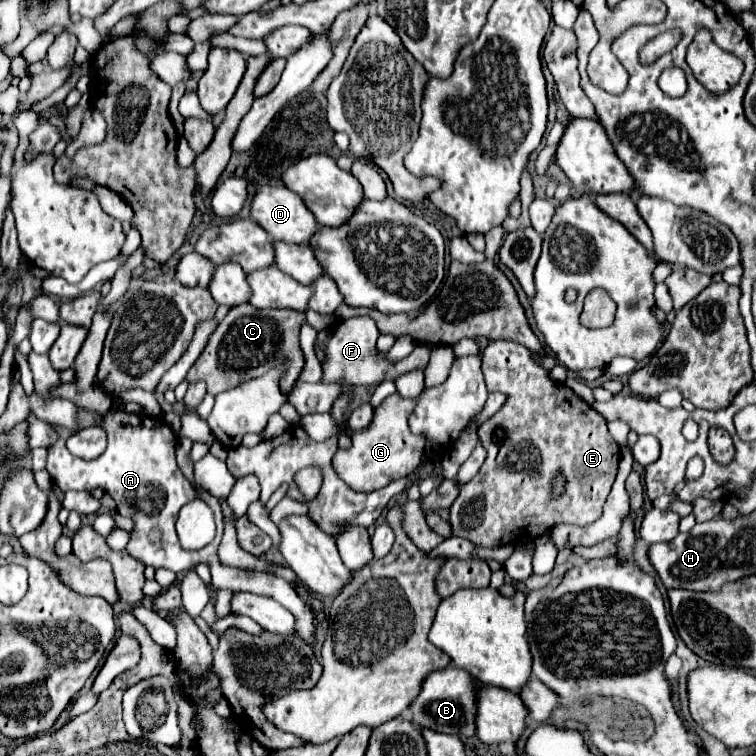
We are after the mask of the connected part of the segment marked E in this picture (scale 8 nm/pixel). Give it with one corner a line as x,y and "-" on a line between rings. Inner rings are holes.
490,341
482,351
482,371
488,391
502,391
508,395
504,407
478,427
480,443
486,449
486,461
478,475
470,479
458,493
450,507
452,537
468,539
476,547
498,545
522,545
540,537
556,523
590,525
602,515
604,501
612,489
618,473
618,443
610,437
606,419
600,417
588,403
574,395
564,383
552,381
548,371
530,359
530,351
512,341
-
564,473
568,483
566,491
558,499
550,499
552,475

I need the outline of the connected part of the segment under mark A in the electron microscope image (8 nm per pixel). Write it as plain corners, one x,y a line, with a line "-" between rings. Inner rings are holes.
78,407
78,415
76,415
76,431
88,429
88,427
100,427
104,429
106,437
108,437
108,447
106,451
91,461
72,457
70,451
66,449
66,439
75,431
70,432
68,427
56,425
52,423
52,429
58,433
58,441
54,445
48,447
48,461
46,461
46,471
50,473
50,477
54,479
54,483
62,489
62,491
104,489
114,501
116,501
116,509
120,515
130,517
134,521
134,533
130,537
128,543
128,553
142,561
144,565
152,565
152,567
164,567
170,569
174,573
180,571
188,571
192,565
198,563
208,563
210,571
212,571
212,583
218,589
230,589
230,591
250,591
250,593
264,593
270,595
274,599
278,599
294,617
298,627
300,637
306,643
314,643
316,641
316,627
314,627
314,613
312,609
302,603
302,599
296,595
296,591
292,589
292,585
288,581
284,581
282,577
274,577
274,575
262,575
262,573
246,573
246,571
238,571
238,567
228,567
222,565
218,561
218,545
222,539
222,511
218,505
218,499
208,495
202,495
202,501
206,501
206,505
214,511
216,517
216,537
212,543
208,543
202,551
186,551
182,549
174,523
178,519
178,511
182,505
190,503
192,499
196,499
194,489
190,487
190,483
184,479
184,475
180,473
178,465
176,465
176,435
174,431
166,425
164,419
160,417
148,417
148,415
128,415
120,409
108,409
102,415
96,415
94,411
88,411
84,407

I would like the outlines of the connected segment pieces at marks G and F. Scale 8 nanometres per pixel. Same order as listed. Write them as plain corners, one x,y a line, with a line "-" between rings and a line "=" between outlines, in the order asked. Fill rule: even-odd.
398,393
386,397
376,409
374,419
368,427
362,431
352,433
352,447
350,449
338,449
332,467
338,473
338,477
360,493
376,491
384,485
388,485
394,479
408,477
418,471
422,457
424,457
424,435
414,435
408,427
408,417
412,415
412,409
418,405
418,399
404,399
=
352,317
352,319
342,319
334,325
332,335
320,343
320,349
324,351
322,359
322,383
338,383
346,387
370,387
370,385
380,385
382,381
394,381
398,375
412,371
416,367
426,367
430,359
430,347
420,347
416,345
414,351
392,363
380,351
376,349
376,339
380,331
374,323
372,317

